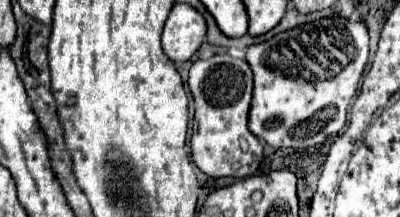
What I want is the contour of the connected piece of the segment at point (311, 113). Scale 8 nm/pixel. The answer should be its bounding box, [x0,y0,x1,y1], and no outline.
[246,17,368,151]

